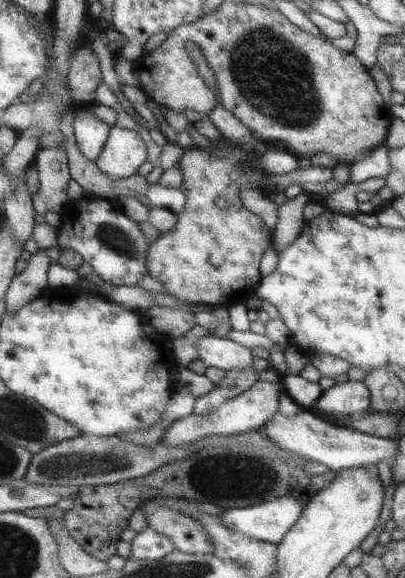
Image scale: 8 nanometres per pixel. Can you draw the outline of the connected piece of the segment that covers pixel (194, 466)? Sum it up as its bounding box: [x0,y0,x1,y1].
[63,446,317,561]

